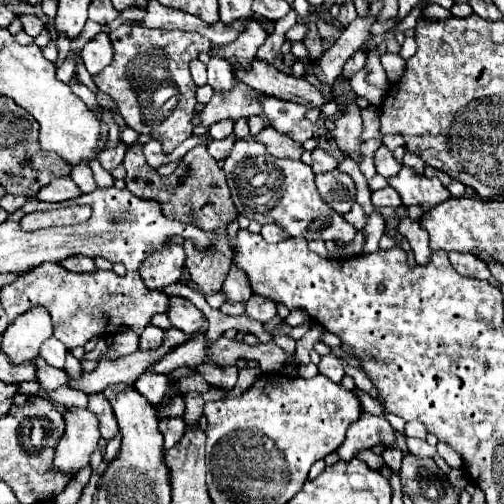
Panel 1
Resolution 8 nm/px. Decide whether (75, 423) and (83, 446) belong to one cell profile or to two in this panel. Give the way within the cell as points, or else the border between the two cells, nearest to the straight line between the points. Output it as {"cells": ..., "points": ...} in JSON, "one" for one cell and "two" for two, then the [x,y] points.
{"cells":"one","points":[[73,436]]}

